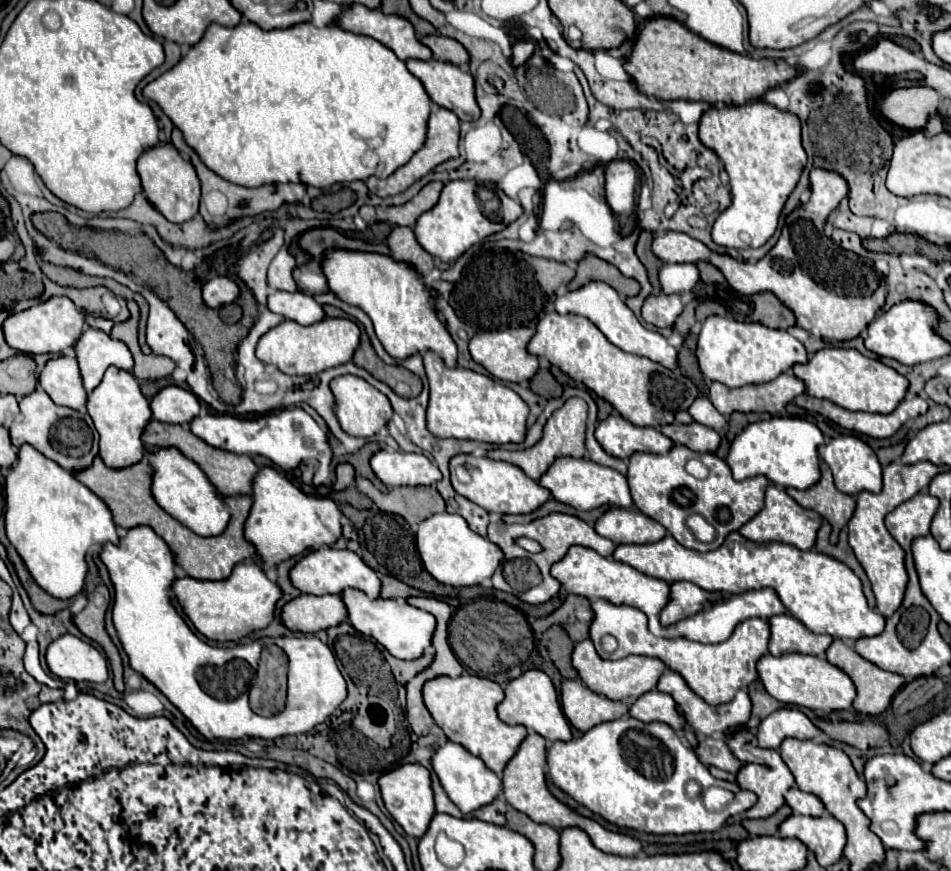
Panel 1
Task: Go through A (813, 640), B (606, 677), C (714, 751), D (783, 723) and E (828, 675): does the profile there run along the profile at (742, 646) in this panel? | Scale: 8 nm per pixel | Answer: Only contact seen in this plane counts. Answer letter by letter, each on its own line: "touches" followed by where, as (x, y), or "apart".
A: touches (769, 636)
B: touches (625, 656)
C: apart
D: apart
E: touches (756, 663)

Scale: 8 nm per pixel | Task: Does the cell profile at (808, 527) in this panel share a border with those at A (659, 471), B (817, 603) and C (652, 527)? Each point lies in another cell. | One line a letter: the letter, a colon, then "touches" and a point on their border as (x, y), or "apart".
A: touches (758, 511)
B: touches (773, 541)
C: apart

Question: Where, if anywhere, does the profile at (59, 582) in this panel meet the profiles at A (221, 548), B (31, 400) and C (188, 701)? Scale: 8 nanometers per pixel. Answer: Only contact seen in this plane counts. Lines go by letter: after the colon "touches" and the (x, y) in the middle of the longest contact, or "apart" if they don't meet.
A: touches (96, 496)
B: touches (44, 455)
C: touches (111, 542)

